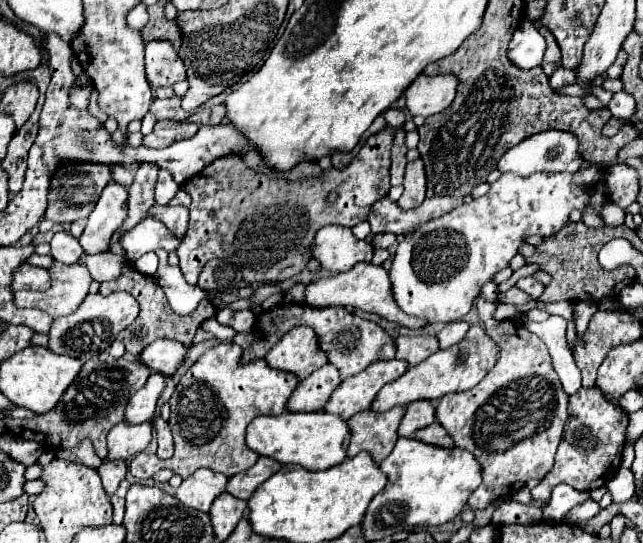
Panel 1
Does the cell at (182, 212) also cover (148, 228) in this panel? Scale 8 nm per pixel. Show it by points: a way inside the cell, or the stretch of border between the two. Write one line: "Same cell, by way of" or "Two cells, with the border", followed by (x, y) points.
Two cells, with the border (148, 216), (158, 219), (161, 223), (165, 223), (175, 235), (178, 235), (178, 238), (182, 238)

